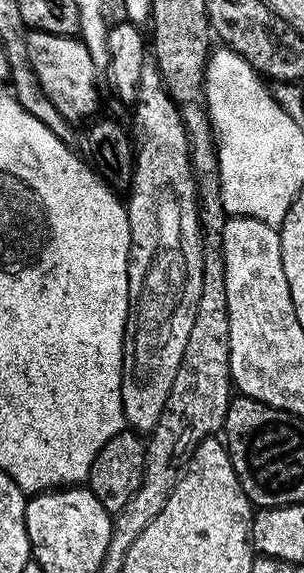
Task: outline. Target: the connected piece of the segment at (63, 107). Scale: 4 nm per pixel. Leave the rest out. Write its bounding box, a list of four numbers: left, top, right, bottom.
[27,30,100,124]

